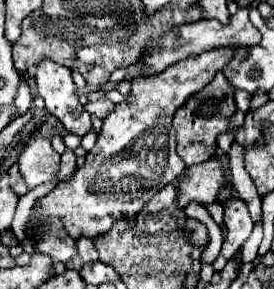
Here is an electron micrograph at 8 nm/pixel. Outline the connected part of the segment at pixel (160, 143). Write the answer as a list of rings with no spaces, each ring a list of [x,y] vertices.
[[[229,47],[211,49],[197,57],[187,57],[185,61],[173,63],[165,71],[161,71],[161,75],[153,75],[151,79],[135,77],[131,81],[131,97],[117,103],[115,111],[109,117],[105,117],[101,133],[97,137],[97,143],[85,157],[85,165],[75,169],[75,173],[65,183],[59,183],[49,195],[37,199],[35,211],[45,213],[45,215],[55,213],[63,221],[63,229],[67,231],[67,235],[73,239],[101,237],[119,219],[133,223],[135,215],[147,203],[147,195],[153,197],[159,191],[159,187],[173,183],[175,177],[185,169],[185,163],[181,161],[181,157],[175,151],[175,135],[177,133],[173,131],[173,123],[171,123],[175,111],[189,99],[189,95],[197,93],[201,87],[205,87],[205,83],[209,83],[213,79],[213,75],[217,71],[221,71],[221,67],[229,61],[229,55],[233,55],[233,51],[229,51]]]

